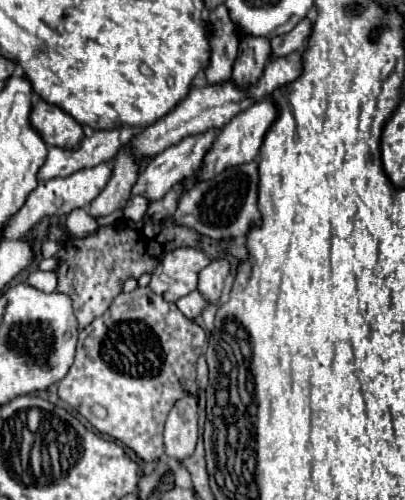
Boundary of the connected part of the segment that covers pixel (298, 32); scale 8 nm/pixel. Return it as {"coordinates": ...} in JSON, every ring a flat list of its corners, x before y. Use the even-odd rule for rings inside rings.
{"coordinates":[[305,18,291,32,275,36,271,40,271,58,283,58,289,56,291,52,301,50,307,44,309,36,311,36,311,20]]}

